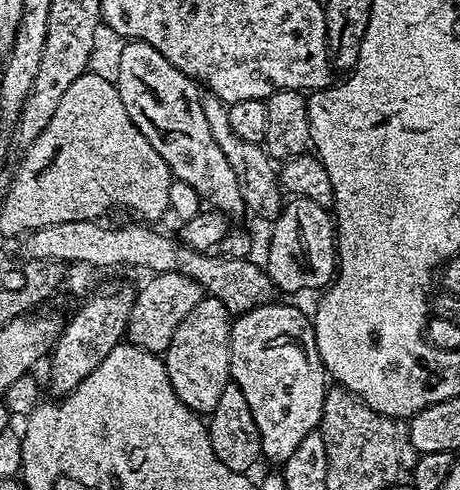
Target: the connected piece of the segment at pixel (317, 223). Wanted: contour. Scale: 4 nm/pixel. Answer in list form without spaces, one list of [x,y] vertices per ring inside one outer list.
[[[296,196],[284,203],[272,224],[275,225],[271,228],[265,263],[265,271],[272,285],[283,292],[326,289],[337,272],[337,228],[332,213],[317,206],[317,202]]]

